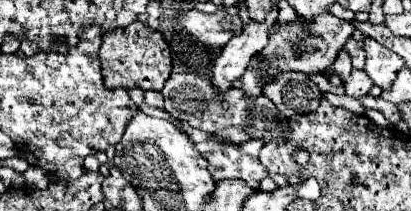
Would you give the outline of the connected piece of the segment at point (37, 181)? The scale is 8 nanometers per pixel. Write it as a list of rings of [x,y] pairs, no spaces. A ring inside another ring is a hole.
[[[30,166],[24,172],[24,178],[26,178],[26,186],[36,190],[44,190],[50,184],[50,176],[42,168],[36,168],[36,166]]]

